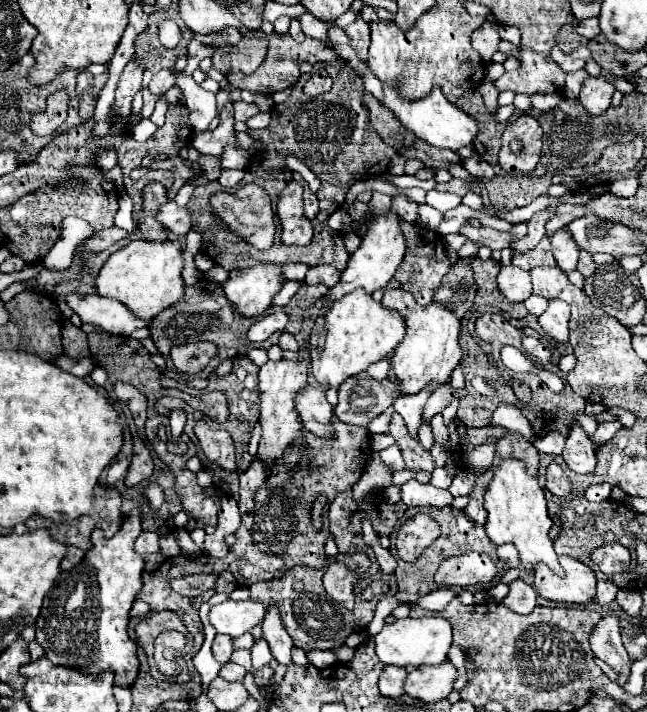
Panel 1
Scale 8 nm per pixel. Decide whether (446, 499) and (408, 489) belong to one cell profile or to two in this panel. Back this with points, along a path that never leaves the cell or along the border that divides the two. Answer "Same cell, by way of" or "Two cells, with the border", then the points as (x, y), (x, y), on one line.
Same cell, by way of (427, 496)

